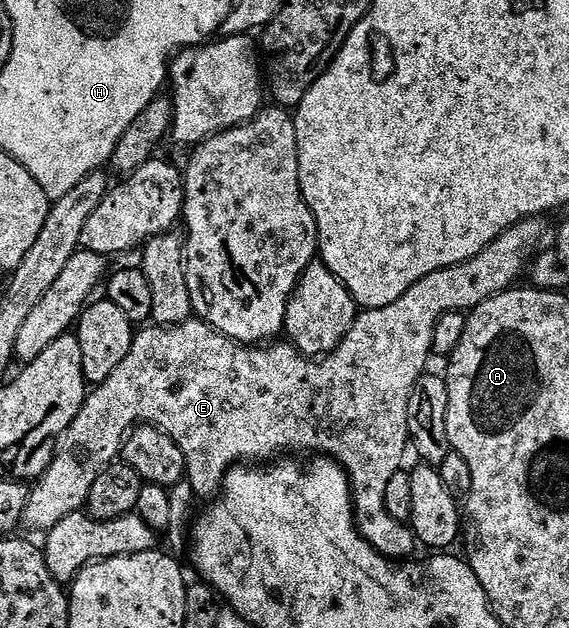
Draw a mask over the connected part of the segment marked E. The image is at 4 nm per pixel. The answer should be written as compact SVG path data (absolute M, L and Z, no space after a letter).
M541 218L523 220L515 227L508 228L502 236L495 242L488 244L482 252L475 254L475 258L465 260L463 263L456 264L450 268L435 270L435 274L427 274L427 278L415 282L415 286L411 286L411 290L407 290L407 294L403 294L403 298L395 298L395 302L391 302L391 306L367 308L358 311L357 321L353 323L351 330L343 338L343 342L339 347L330 352L328 356L318 360L302 356L288 342L282 342L282 344L274 343L272 346L238 344L236 340L230 340L229 337L222 336L221 333L214 330L210 324L206 324L200 318L190 318L181 324L172 326L142 327L133 337L133 345L131 350L127 350L127 358L123 358L123 362L119 362L119 366L115 366L115 370L111 370L109 377L101 384L96 385L86 395L79 414L75 414L75 422L71 422L71 426L67 430L63 430L63 434L56 441L52 462L49 463L44 474L32 485L23 517L24 527L34 528L35 531L41 532L40 534L45 534L48 533L49 529L54 528L56 524L63 522L63 518L67 518L67 514L82 511L88 505L91 486L95 486L95 478L103 469L109 467L110 464L118 459L119 453L123 448L123 441L128 437L129 433L138 426L152 426L159 429L160 432L166 432L179 446L179 450L183 450L187 480L188 483L193 483L193 492L197 496L214 495L213 497L216 497L222 491L225 476L228 475L230 469L234 466L241 466L246 462L261 462L257 460L273 460L276 456L283 455L284 452L321 452L317 454L340 464L345 469L346 476L349 477L355 509L355 523L358 532L365 537L365 541L378 554L388 556L394 562L401 562L406 558L412 557L409 555L412 554L413 548L416 549L418 547L417 537L414 536L412 527L389 517L385 499L387 498L387 482L391 482L391 478L395 478L395 474L402 471L404 464L401 463L405 460L405 447L408 449L411 444L409 439L409 403L411 402L411 394L415 390L415 382L419 382L419 378L426 375L427 368L425 368L425 363L431 360L435 322L448 312L465 312L466 310L478 308L484 300L489 300L491 297L499 295L500 292L508 292L510 288L514 287L520 281L517 279L520 278L521 271L524 268L526 271L527 265L538 247L536 244L540 242L541 235L545 232L545 222Z

